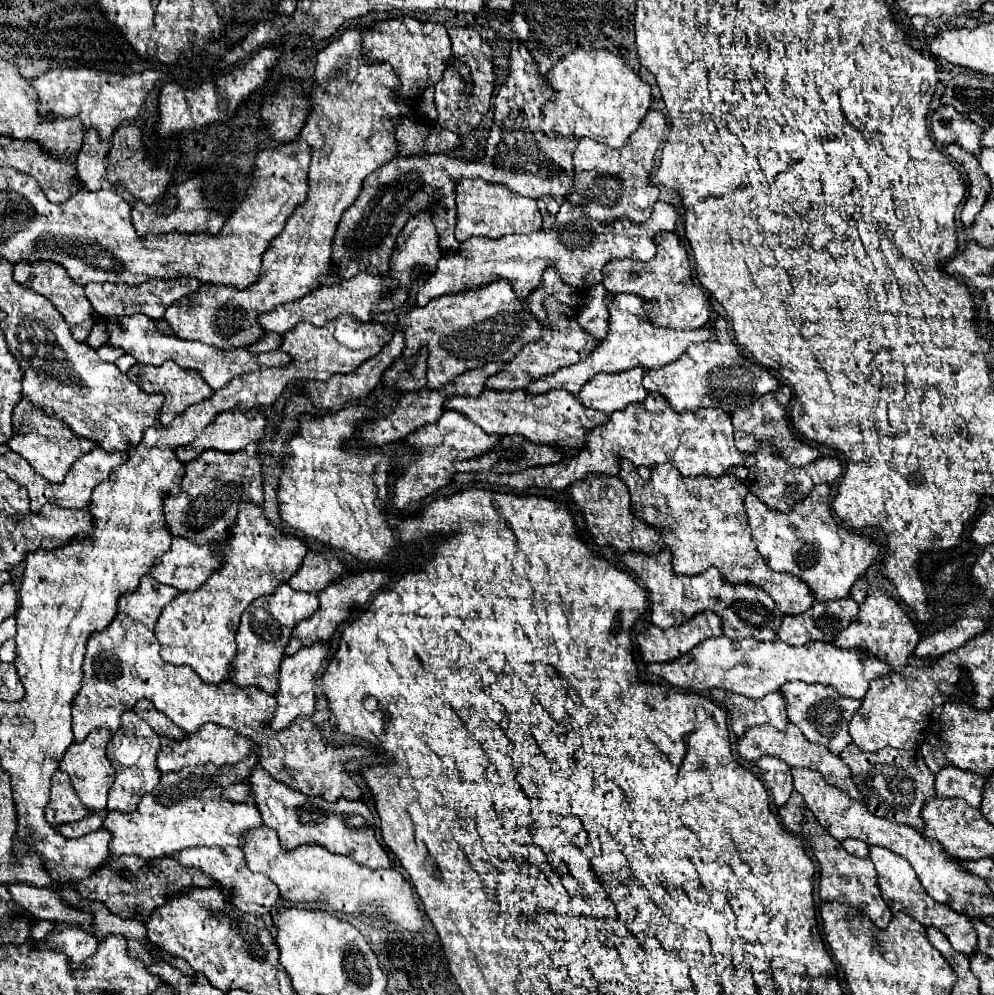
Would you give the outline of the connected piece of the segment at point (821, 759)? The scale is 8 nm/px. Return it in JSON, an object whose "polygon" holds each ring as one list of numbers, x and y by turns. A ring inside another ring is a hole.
{"polygon":[[789,723,785,731,777,731,771,725,759,725,759,727,747,729,745,735,741,735,737,739,737,755,739,755,739,759,747,759,747,761,757,761,763,755,775,755,775,757,787,761,789,767,809,767,809,769,815,769,815,771,819,771,825,777,825,781,829,785,839,787,841,791,849,793,853,799,861,799,861,793,857,791,857,787,855,787,853,779,851,779,849,767,837,755,833,755,827,747,809,743,803,737,803,733,793,723]]}

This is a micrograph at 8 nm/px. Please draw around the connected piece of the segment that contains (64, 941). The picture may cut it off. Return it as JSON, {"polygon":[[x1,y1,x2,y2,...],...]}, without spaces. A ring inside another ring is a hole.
{"polygon":[[61,923,51,933,51,937,47,937,45,941,47,941,49,947,65,951,71,957,73,965,79,965,81,961,91,957,97,949,97,939,95,937,87,935,79,927,69,927,69,925,61,925]]}

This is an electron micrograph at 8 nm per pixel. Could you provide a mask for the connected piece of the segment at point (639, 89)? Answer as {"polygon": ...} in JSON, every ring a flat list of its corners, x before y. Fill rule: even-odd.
{"polygon":[[575,49,567,53,549,73,553,95,541,107,541,131,547,137,595,139,613,149,621,149,639,127,651,105,651,87,643,83,621,57,605,49]]}

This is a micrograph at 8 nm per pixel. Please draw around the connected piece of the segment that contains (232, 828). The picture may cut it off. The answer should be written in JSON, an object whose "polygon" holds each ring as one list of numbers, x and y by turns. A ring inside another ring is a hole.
{"polygon":[[251,753,247,759,231,767,183,767,173,773,163,773,157,787,147,793,133,813,109,811,103,827,113,833,109,843,111,855,137,855,143,859,155,859,161,855,173,855,187,847,241,847,243,833,263,825,259,809,253,799,235,803,223,799,223,787,231,783,247,783,253,769,259,765]]}

